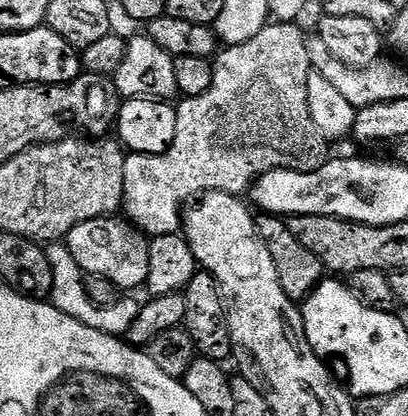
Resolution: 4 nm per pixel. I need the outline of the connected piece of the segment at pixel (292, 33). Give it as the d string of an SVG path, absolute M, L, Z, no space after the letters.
M270 22L261 32L254 34L254 38L250 38L250 42L242 42L241 44L233 44L225 47L215 57L210 90L206 90L206 94L198 94L197 96L181 99L179 101L181 104L177 103L175 105L176 133L174 134L174 142L170 142L168 149L162 154L146 154L145 156L132 154L125 159L122 212L145 236L151 238L153 236L177 235L182 228L182 209L189 201L199 197L203 193L225 192L231 196L240 196L251 189L259 176L266 174L270 170L285 168L286 170L294 170L295 172L313 172L321 168L329 159L329 141L325 140L322 133L316 129L314 122L310 118L310 110L306 102L306 82L308 81L310 71L309 45L307 43L304 44L304 36L296 27L297 25L292 22Z

